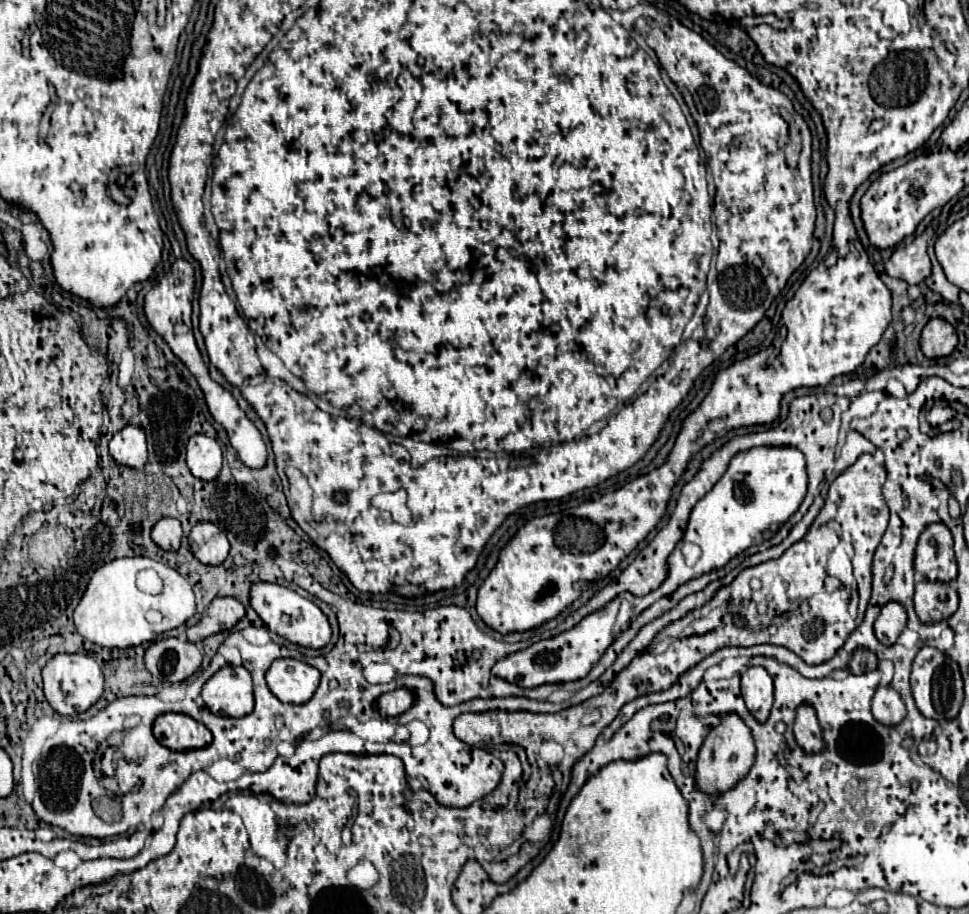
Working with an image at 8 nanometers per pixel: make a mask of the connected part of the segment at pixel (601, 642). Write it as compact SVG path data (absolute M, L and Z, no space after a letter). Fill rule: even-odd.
M618 595L604 609L584 617L578 625L560 633L554 639L538 641L524 651L516 651L516 653L508 655L506 659L500 659L492 667L491 674L508 681L508 683L516 683L516 685L528 687L528 689L534 689L534 687L540 687L546 683L566 683L566 681L576 681L576 679L586 677L590 673L590 669L598 663L598 659L604 655L608 645L612 645L612 641L614 641L612 627L614 627L622 599L624 599L624 595Z

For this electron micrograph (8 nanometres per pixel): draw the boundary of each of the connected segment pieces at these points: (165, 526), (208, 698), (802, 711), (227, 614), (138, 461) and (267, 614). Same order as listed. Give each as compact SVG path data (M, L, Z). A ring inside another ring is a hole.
M164 517L152 527L152 541L164 551L178 551L182 541L182 527L178 519Z
M222 667L202 689L202 699L214 715L244 717L254 709L252 677L244 667Z
M810 705L798 707L796 721L794 721L794 737L796 737L796 743L802 747L802 751L808 755L820 753L824 749L822 729Z
M218 597L208 605L202 619L194 627L186 629L188 641L198 643L198 641L204 641L206 637L210 637L214 633L230 631L244 615L246 615L246 609L238 599Z
M126 425L110 441L110 455L118 465L142 469L146 463L146 435L140 427Z
M256 583L250 591L250 603L254 611L260 615L260 619L266 623L266 627L272 633L288 639L290 643L310 649L322 649L330 643L332 629L326 615L312 601L300 597L296 591L272 583Z

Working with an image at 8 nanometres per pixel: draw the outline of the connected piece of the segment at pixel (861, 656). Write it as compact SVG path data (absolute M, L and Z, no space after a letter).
M858 649L852 659L850 659L850 671L854 675L862 675L868 671L874 671L878 667L878 659L874 653L870 653L868 649Z

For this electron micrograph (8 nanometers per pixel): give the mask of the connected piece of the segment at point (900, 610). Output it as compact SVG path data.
M892 601L880 611L880 615L874 623L874 633L882 645L890 647L896 643L896 639L900 637L904 627L906 627L906 611L900 603Z

